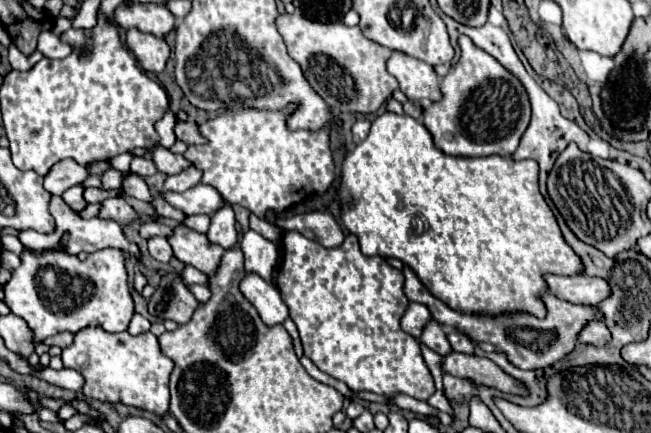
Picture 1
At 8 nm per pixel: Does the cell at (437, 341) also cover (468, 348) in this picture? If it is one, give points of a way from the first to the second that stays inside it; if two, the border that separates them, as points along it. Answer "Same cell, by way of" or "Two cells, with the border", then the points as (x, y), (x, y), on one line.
Two cells, with the border (448, 330), (447, 337), (453, 351)

